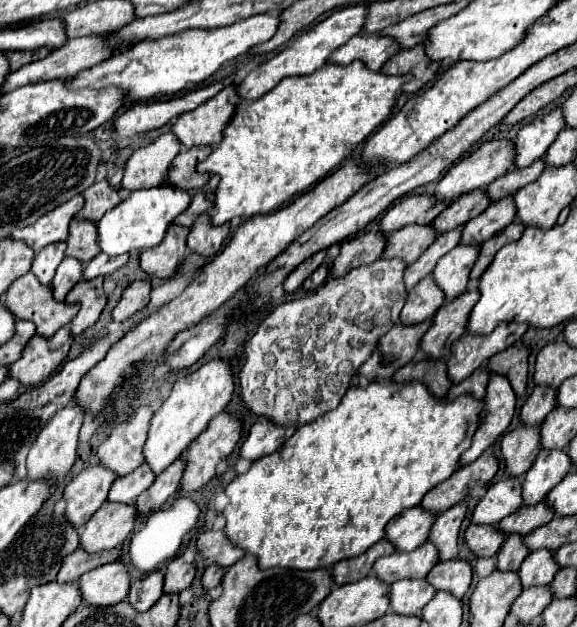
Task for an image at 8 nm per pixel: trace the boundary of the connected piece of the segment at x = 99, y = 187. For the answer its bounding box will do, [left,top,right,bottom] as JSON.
[76,179,122,221]

